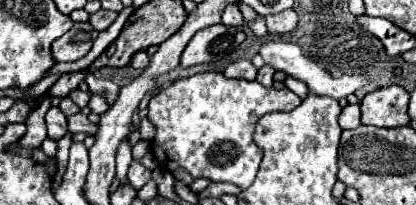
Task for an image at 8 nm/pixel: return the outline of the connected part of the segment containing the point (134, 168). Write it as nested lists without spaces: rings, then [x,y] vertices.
[[[132,161],[130,163],[130,169],[128,169],[128,181],[132,183],[132,187],[134,189],[140,189],[148,179],[150,179],[150,171],[142,163]]]

